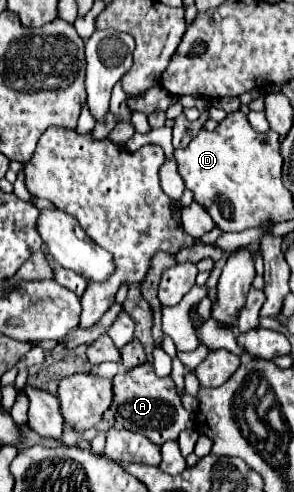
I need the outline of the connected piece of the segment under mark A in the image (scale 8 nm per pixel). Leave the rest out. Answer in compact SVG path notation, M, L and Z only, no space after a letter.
M148 361L140 367L134 367L132 371L124 371L114 377L114 401L110 409L116 415L118 427L146 435L156 445L162 445L164 441L176 441L182 429L192 427L192 417L176 395L172 377L156 377L154 367Z

